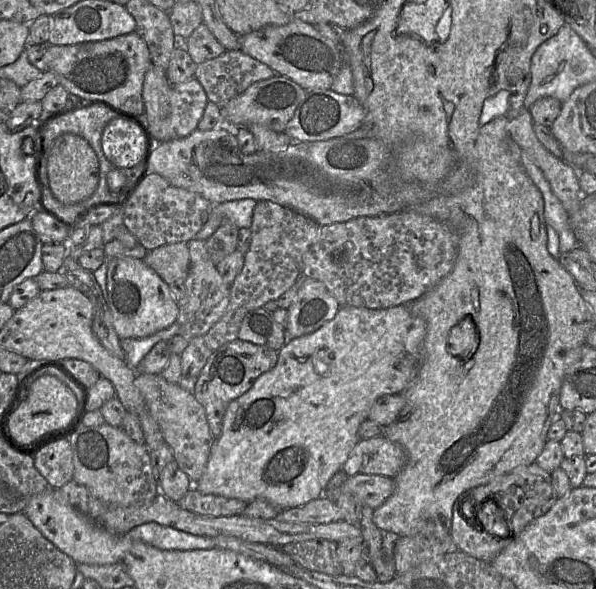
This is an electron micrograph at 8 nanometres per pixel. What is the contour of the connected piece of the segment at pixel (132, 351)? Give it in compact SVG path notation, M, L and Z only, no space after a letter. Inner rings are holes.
M178 322L145 338L121 339L120 344L125 352L124 360L131 368L137 370L143 358L150 352L155 344L159 341L168 342L174 335L180 335L180 326Z

